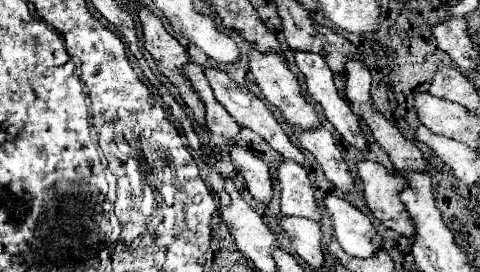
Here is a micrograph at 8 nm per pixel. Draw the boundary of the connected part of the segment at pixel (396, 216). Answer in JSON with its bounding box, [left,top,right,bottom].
[356,160,416,240]

